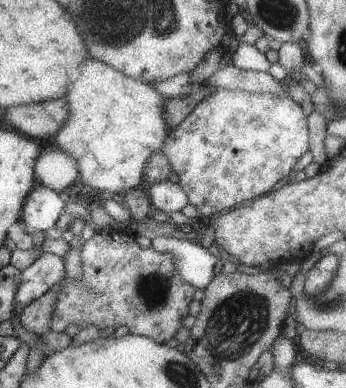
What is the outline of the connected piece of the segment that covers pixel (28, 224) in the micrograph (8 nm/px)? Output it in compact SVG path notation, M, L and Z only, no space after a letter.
M37 186L25 198L19 222L24 233L43 232L54 227L59 215L64 212L65 202L61 193L47 186Z

